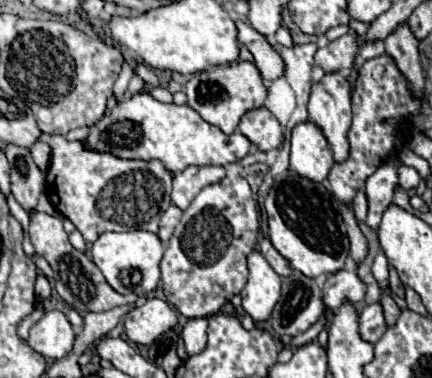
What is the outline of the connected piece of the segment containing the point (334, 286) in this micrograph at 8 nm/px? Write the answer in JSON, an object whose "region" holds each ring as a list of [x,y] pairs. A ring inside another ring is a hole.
{"region":[[[338,270],[328,276],[328,280],[322,286],[322,292],[324,292],[324,298],[322,298],[324,304],[336,310],[340,302],[344,302],[346,298],[354,304],[360,304],[366,296],[366,284],[358,278],[356,272]]]}

